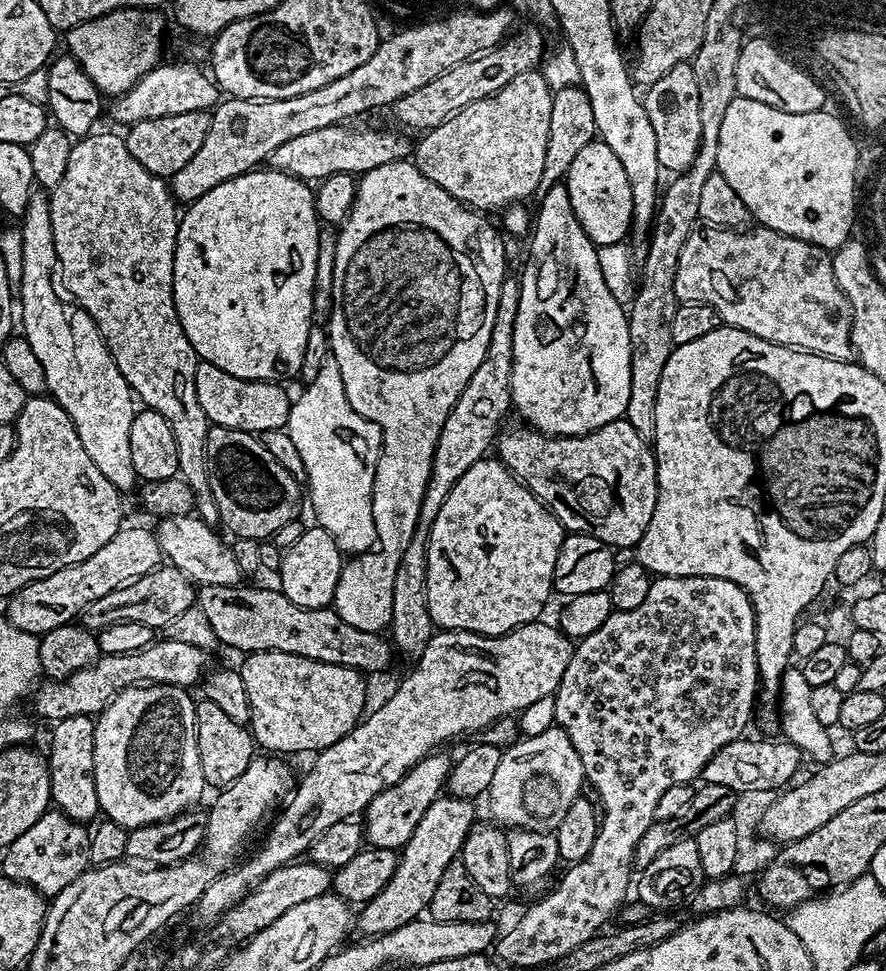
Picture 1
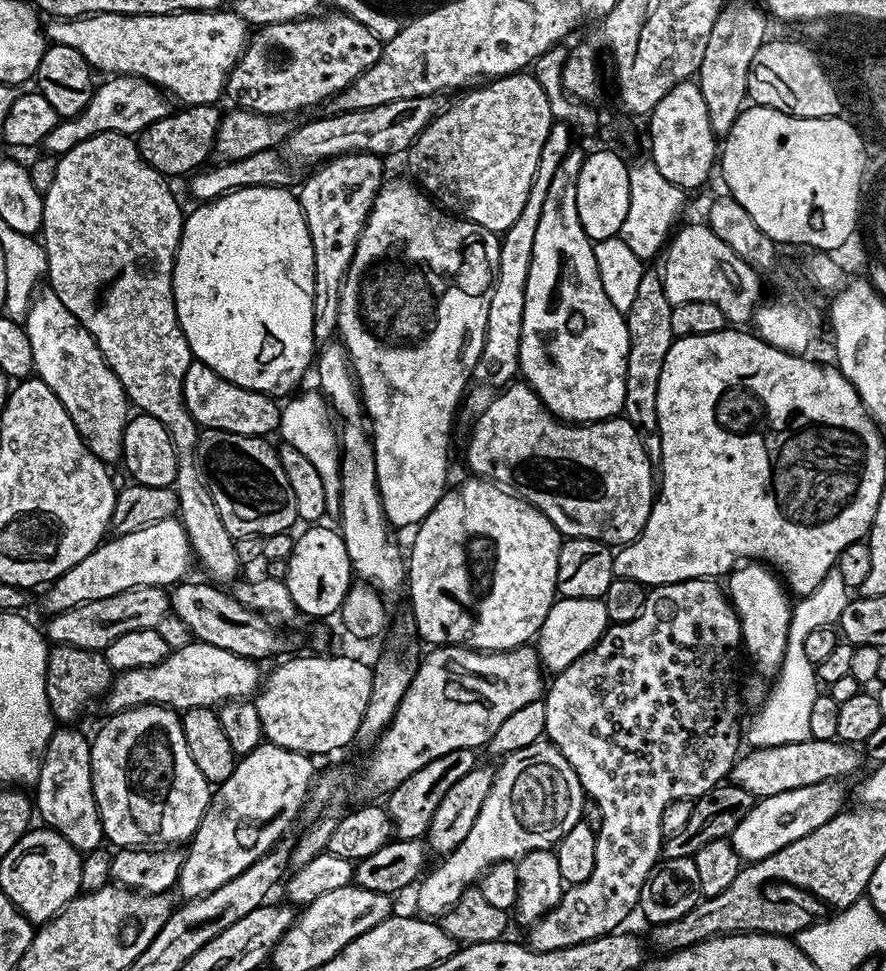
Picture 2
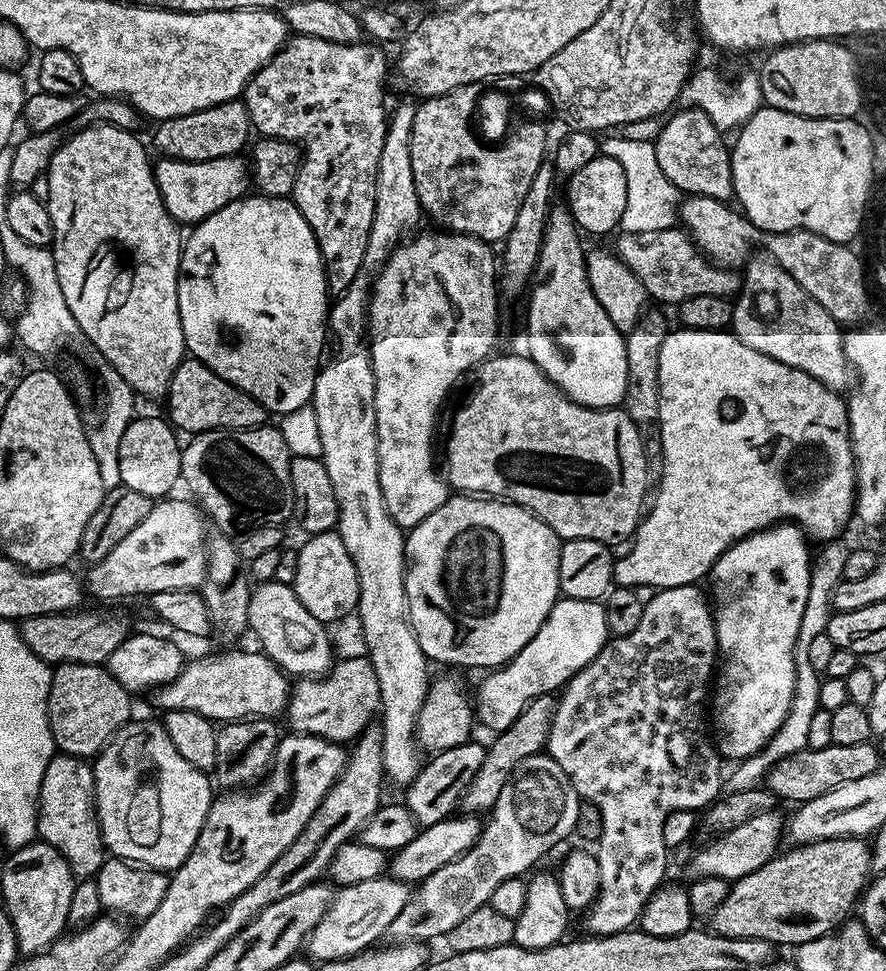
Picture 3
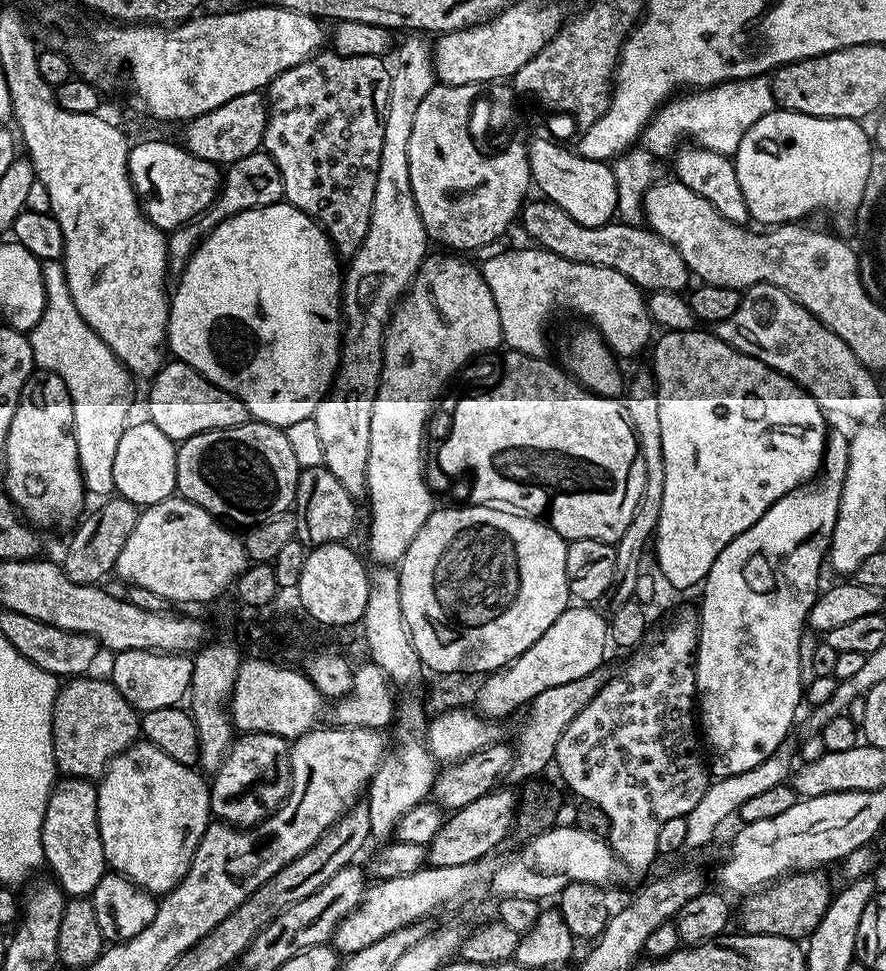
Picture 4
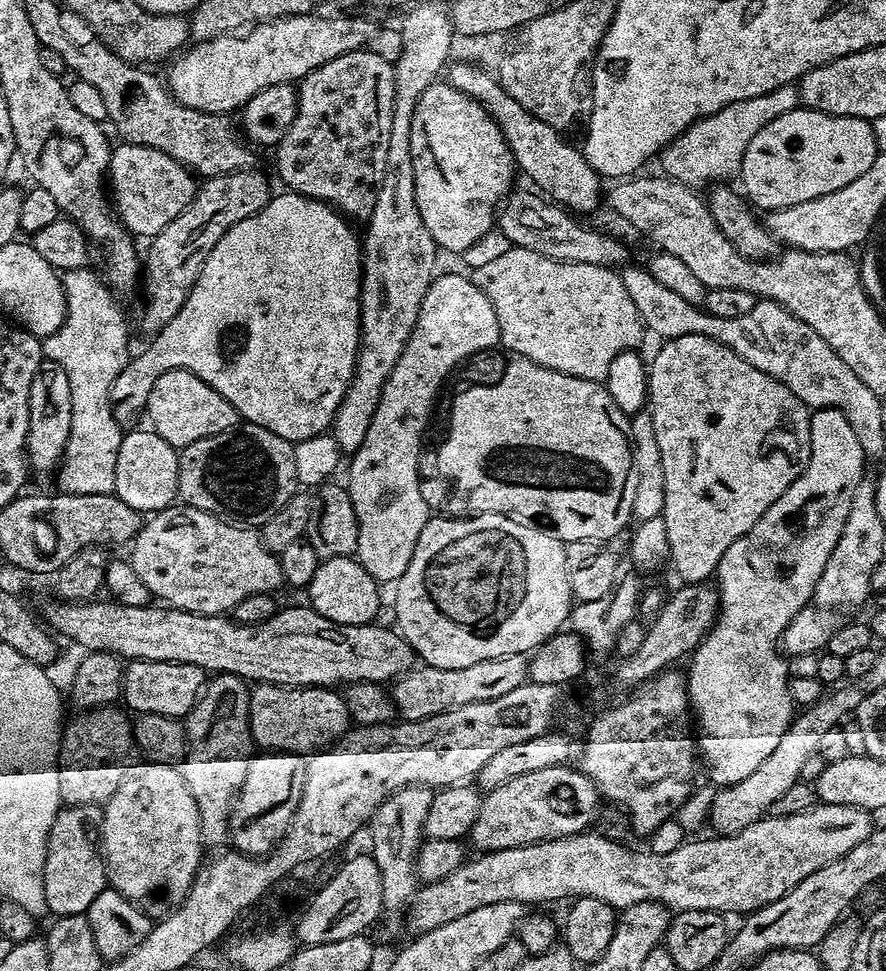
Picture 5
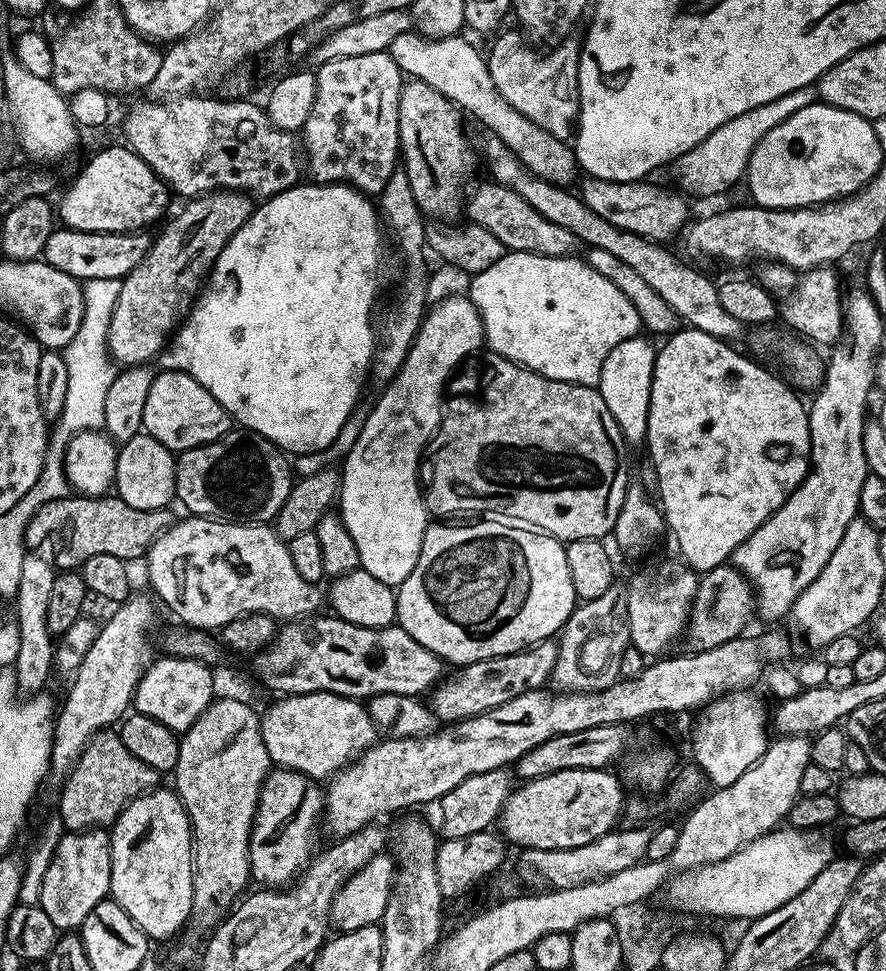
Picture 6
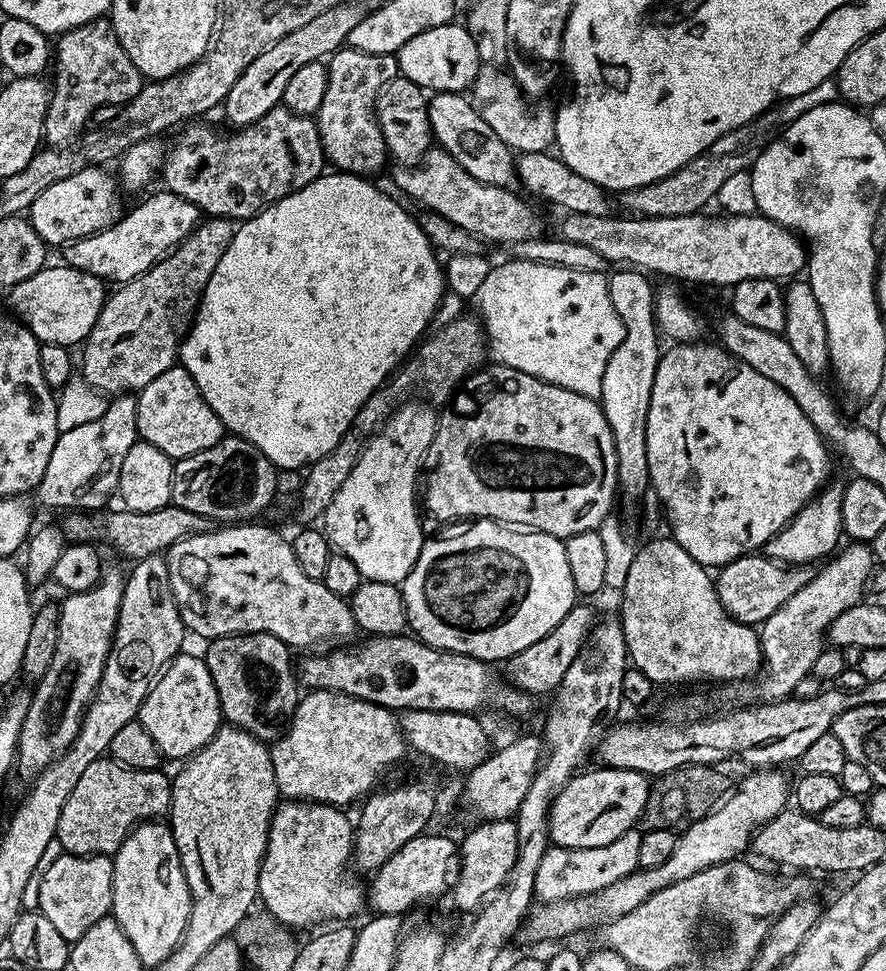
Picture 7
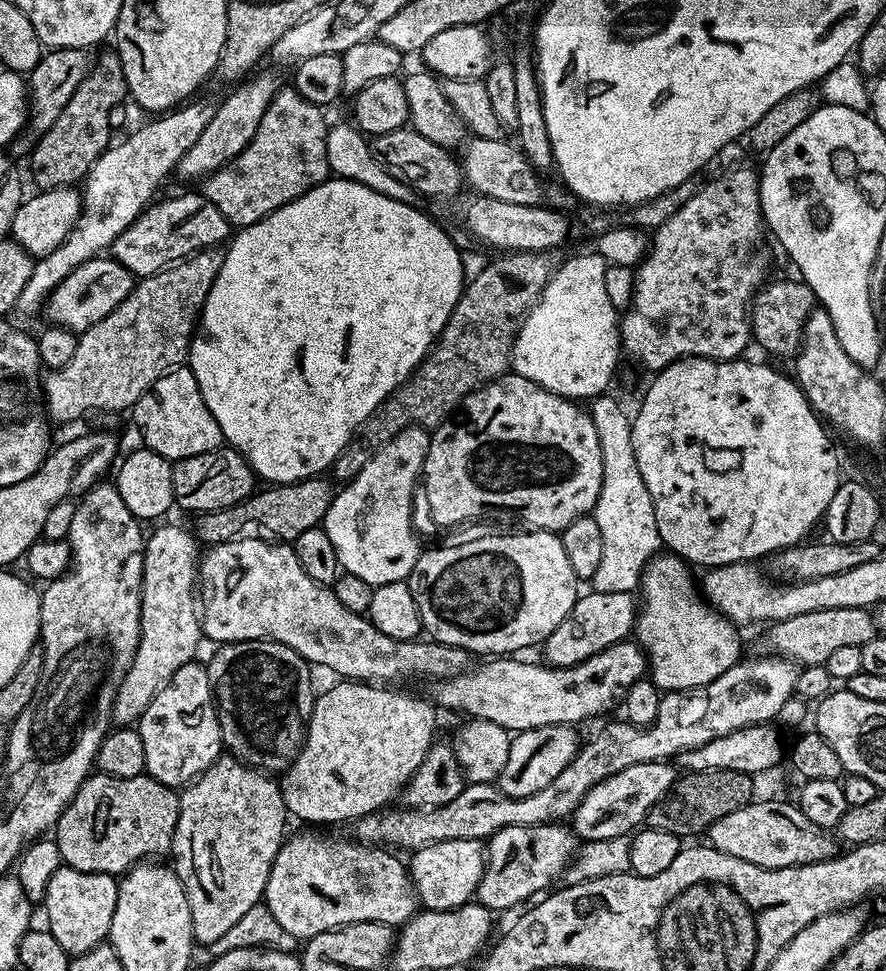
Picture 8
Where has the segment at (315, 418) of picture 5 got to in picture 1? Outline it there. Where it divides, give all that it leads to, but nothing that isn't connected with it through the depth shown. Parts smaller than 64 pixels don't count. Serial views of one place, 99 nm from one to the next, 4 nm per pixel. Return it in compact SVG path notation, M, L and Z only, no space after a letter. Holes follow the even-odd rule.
M261 166L214 186L214 190L202 194L202 198L191 201L187 208L188 213L185 216L183 213L179 217L176 229L172 297L178 310L178 318L182 322L182 330L186 330L186 338L190 338L190 346L194 346L197 357L218 366L218 370L226 370L226 374L234 374L234 378L279 381L284 378L280 376L295 377L300 371L302 358L306 354L308 331L314 327L312 289L316 286L316 267L318 266L318 246L320 245L322 221L316 214L316 198L313 189L297 176L280 172L271 166Z

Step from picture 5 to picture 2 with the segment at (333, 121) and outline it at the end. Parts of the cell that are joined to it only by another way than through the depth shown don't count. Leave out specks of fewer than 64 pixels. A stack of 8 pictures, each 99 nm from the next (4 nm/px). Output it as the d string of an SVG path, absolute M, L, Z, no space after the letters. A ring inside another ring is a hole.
M333 11L330 15L317 14L315 16L307 16L304 20L291 20L290 22L278 22L277 24L271 24L265 28L256 28L251 33L248 41L248 46L240 56L240 60L232 68L231 74L228 75L228 87L226 89L227 99L232 99L231 102L237 108L245 108L247 112L257 112L263 116L279 116L281 118L287 117L287 112L300 112L303 108L312 108L315 104L331 101L333 96L337 96L343 88L350 86L350 82L354 82L365 72L370 70L370 66L374 66L374 62L378 62L380 57L380 49L382 47L382 41L375 36L369 29L362 24L362 22L356 21L350 16L345 16L340 11ZM350 152L342 156L334 156L331 160L321 163L317 172L298 188L298 199L306 226L310 230L310 238L314 246L314 326L312 337L317 342L328 342L337 335L338 314L342 302L342 286L346 282L346 274L350 270L350 262L354 262L354 250L358 246L358 238L364 225L368 223L368 215L374 206L377 194L385 183L385 161L372 152Z

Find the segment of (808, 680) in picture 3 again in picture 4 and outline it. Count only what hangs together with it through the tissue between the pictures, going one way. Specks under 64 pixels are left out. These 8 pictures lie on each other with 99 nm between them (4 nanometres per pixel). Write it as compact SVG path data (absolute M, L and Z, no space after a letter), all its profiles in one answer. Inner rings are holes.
M788 742L781 744L775 754L770 758L766 758L766 762L754 766L754 770L746 770L746 774L713 779L709 783L706 794L702 794L702 799L698 801L698 806L694 806L694 810L690 810L686 816L686 842L684 848L690 850L691 848L706 847L715 838L716 827L727 816L735 817L739 813L742 802L746 802L746 798L755 798L758 794L770 790L770 786L785 783L786 773L789 771L788 763L791 762L792 756L794 760L794 748L791 748L790 745L791 743Z

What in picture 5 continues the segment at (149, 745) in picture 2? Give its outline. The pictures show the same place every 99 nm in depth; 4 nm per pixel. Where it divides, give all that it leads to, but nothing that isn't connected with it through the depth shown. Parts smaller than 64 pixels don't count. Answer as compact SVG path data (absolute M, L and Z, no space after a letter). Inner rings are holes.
M151 762L137 763L125 775L118 790L114 790L114 794L102 805L102 823L98 835L102 841L107 883L127 900L133 900L149 914L164 914L188 897L194 878L202 867L202 837L198 806L179 767Z

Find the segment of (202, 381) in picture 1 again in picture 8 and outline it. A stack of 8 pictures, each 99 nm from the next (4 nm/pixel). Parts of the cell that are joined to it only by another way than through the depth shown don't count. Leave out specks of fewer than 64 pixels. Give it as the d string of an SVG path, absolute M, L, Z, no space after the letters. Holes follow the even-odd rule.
M187 366L178 367L158 378L158 382L147 388L134 405L135 412L140 436L144 439L141 440L143 447L165 456L169 462L190 458L194 454L215 452L224 440L218 422L214 422L214 414L210 414L202 398L202 390L198 390L192 369Z

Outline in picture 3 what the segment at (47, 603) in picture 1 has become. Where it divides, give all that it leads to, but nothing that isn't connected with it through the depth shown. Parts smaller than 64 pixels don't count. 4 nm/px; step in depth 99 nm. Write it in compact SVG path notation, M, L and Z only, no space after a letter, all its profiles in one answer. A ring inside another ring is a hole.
M157 499L150 514L146 514L146 518L142 518L142 522L138 522L138 526L134 526L134 530L130 530L130 534L126 534L126 538L122 538L122 542L118 542L118 546L114 546L114 550L110 550L106 558L102 558L102 562L87 569L86 592L89 597L97 596L100 600L120 600L123 596L144 598L152 592L196 590L203 585L208 561L205 521L191 499L188 499L189 501L172 499Z

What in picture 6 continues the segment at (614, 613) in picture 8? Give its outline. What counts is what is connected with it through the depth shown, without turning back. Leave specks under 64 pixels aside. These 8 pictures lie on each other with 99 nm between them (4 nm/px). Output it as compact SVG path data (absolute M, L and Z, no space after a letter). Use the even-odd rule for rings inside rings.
M549 638L538 641L531 648L523 648L521 652L457 667L453 676L445 675L430 693L430 707L437 721L445 725L456 724L459 720L474 718L486 710L494 710L494 706L502 706L502 702L510 702L510 698L518 698L518 694L544 688L551 681L559 649L559 643Z

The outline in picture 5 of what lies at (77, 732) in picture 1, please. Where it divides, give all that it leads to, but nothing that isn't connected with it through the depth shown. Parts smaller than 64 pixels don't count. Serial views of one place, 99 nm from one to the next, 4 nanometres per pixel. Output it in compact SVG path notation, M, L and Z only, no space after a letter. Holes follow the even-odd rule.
M73 804L61 807L60 813L54 818L54 826L50 826L44 863L44 889L46 890L46 906L53 917L87 913L90 902L94 902L94 898L98 898L98 894L106 887L102 841L94 827L99 825L101 820L102 812L97 805Z

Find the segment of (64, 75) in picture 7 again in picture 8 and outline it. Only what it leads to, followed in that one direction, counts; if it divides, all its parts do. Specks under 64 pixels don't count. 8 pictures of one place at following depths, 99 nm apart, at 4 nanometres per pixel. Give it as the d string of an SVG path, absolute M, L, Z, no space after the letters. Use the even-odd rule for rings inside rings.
M109 50L101 60L99 57L93 63L92 73L81 82L78 90L74 90L70 102L66 102L62 114L58 114L58 122L54 122L50 130L39 133L40 141L32 152L32 180L37 189L76 186L87 177L94 162L109 148L113 139L110 112L114 106L125 103L127 96L122 62L115 51Z

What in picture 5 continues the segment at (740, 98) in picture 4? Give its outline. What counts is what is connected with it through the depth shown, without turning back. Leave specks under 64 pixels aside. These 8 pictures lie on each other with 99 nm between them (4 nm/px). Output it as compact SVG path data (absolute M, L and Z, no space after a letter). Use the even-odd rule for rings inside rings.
M796 84L780 86L776 90L741 102L728 103L722 110L696 120L684 132L675 137L658 154L659 168L668 179L676 180L691 188L702 184L724 182L739 173L742 158L750 139L774 118L799 107L799 87Z

